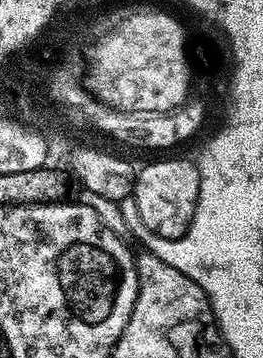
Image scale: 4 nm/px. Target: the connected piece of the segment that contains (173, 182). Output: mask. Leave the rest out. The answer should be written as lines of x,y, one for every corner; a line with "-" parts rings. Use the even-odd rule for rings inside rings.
154,160
137,169
132,193
136,207
148,229
168,239
180,239
194,220
200,194
200,174
191,160

